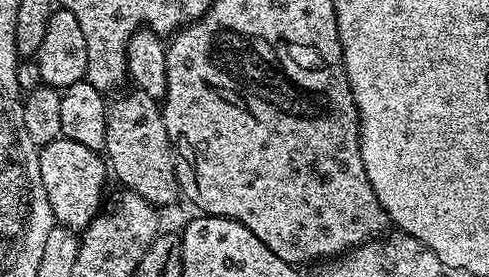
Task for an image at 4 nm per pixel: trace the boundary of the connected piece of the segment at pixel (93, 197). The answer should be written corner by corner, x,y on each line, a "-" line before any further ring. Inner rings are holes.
60,136
39,150
39,167
41,184
45,184
49,208
56,223
68,230
82,231
101,210
99,197
109,179
109,166
104,155
98,150
85,148
85,144

